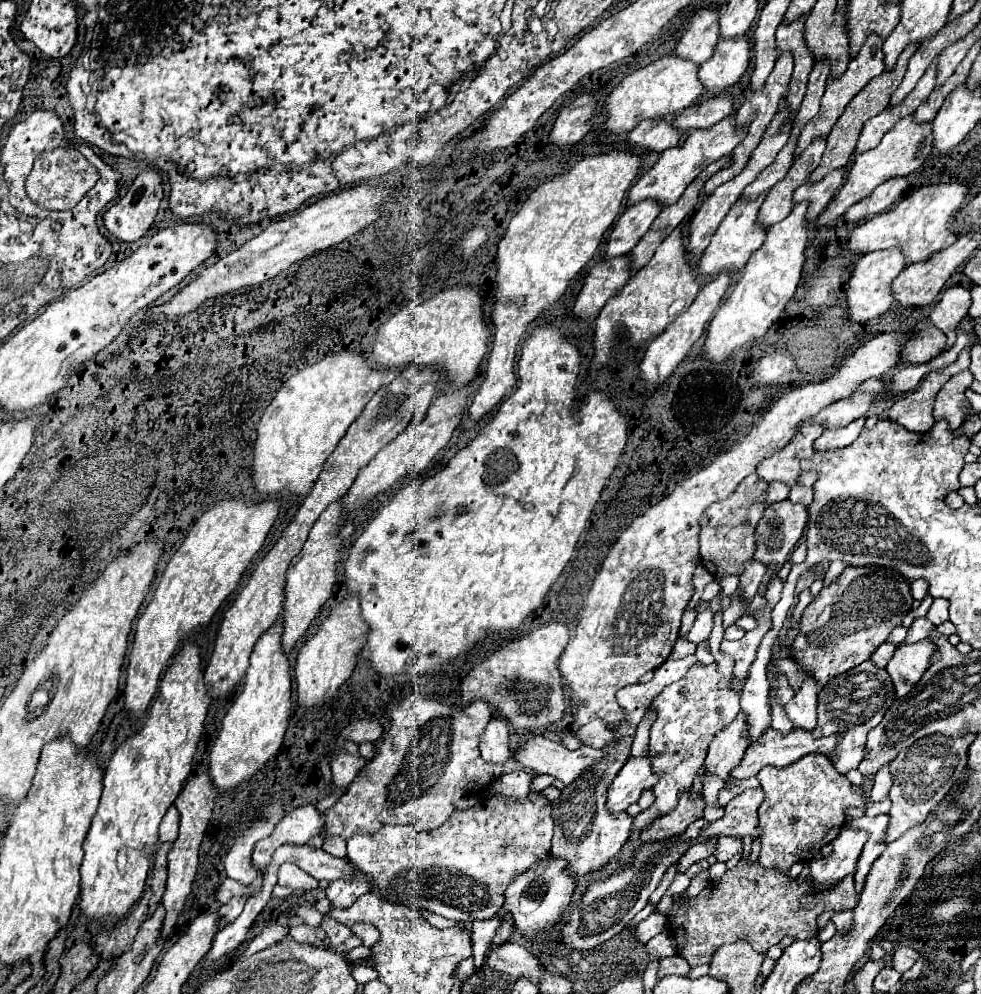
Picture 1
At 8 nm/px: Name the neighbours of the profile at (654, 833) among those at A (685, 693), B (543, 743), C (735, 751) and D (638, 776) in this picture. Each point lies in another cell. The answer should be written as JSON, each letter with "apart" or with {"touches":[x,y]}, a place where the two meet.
{"A":{"touches":[664,812]},"B":"apart","C":{"touches":[692,799]},"D":"apart"}

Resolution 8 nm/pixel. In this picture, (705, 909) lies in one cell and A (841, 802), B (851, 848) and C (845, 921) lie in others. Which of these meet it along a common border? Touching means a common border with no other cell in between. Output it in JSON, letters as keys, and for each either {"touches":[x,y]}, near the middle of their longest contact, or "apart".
{"A":{"touches":[770,868]},"B":{"touches":[829,889]},"C":{"touches":[844,910]}}

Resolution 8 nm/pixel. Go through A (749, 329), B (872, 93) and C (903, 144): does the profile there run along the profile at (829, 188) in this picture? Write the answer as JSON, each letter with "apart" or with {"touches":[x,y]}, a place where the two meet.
{"A":{"touches":[806,210]},"B":{"touches":[825,175]},"C":{"touches":[831,199]}}

